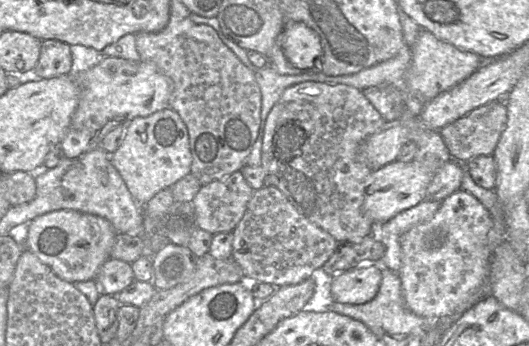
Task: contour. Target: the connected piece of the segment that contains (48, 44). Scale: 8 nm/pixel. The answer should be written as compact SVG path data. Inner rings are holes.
M43 40L41 42L39 60L34 69L40 78L48 79L68 75L71 67L70 45L58 40Z

